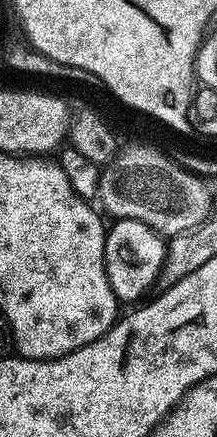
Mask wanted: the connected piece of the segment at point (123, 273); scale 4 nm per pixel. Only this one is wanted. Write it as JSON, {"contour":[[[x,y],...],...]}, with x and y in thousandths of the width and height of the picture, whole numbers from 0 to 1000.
{"contour":[[[548,499],[516,513],[525,517],[498,519],[484,540],[493,641],[530,668],[544,693],[631,696],[673,680],[664,673],[719,650],[724,634],[737,627],[747,634],[765,616],[770,554],[705,519],[618,499]]]}

